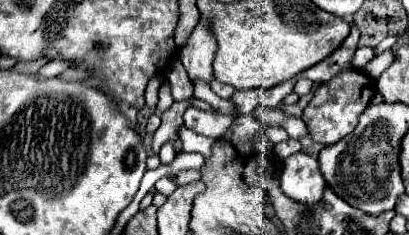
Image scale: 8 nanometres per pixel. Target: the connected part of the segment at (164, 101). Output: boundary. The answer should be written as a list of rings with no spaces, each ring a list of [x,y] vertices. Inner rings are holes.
[[[167,82],[160,87],[159,100],[156,106],[157,114],[165,112],[174,102],[171,94],[171,86]]]

